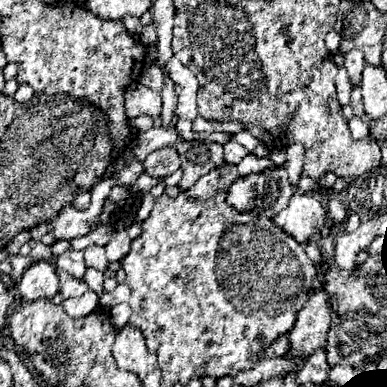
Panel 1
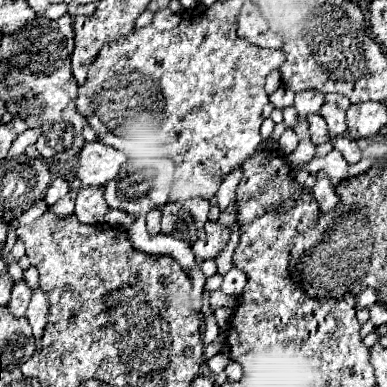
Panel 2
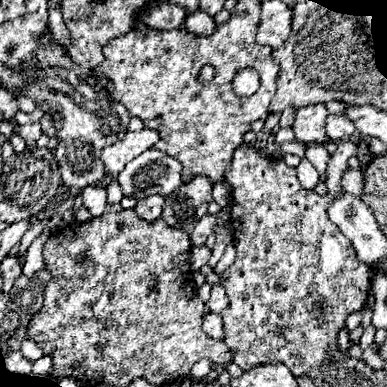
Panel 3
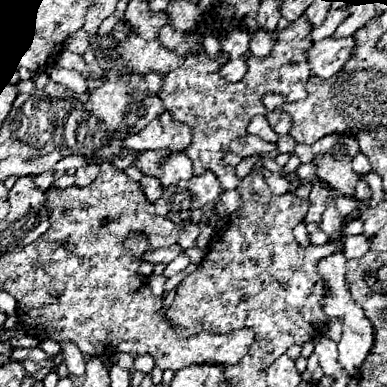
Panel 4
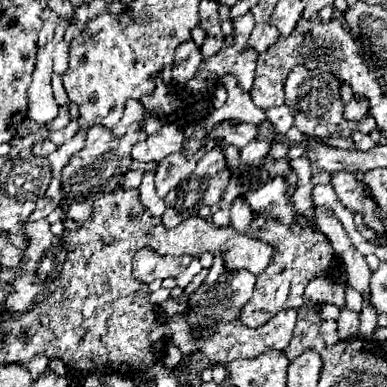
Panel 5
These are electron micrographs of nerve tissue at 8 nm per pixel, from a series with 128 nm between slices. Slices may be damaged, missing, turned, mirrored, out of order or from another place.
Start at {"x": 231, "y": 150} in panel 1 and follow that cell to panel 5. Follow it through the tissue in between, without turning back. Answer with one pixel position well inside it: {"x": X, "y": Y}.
{"x": 156, "y": 206}

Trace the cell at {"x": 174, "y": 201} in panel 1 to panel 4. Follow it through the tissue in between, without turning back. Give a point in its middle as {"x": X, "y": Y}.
{"x": 218, "y": 111}

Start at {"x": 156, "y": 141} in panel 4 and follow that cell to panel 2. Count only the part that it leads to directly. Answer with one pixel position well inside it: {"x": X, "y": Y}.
{"x": 98, "y": 163}

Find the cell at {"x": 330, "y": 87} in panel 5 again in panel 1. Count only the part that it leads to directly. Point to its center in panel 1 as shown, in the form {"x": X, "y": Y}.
{"x": 72, "y": 261}

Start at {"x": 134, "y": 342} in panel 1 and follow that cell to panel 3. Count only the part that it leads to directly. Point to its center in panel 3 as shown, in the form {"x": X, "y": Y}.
{"x": 276, "y": 20}

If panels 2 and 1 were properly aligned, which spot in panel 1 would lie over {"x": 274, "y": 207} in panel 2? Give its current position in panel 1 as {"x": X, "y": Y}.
{"x": 113, "y": 188}

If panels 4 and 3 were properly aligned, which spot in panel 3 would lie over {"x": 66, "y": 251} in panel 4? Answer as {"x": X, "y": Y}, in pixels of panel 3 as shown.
{"x": 90, "y": 290}

